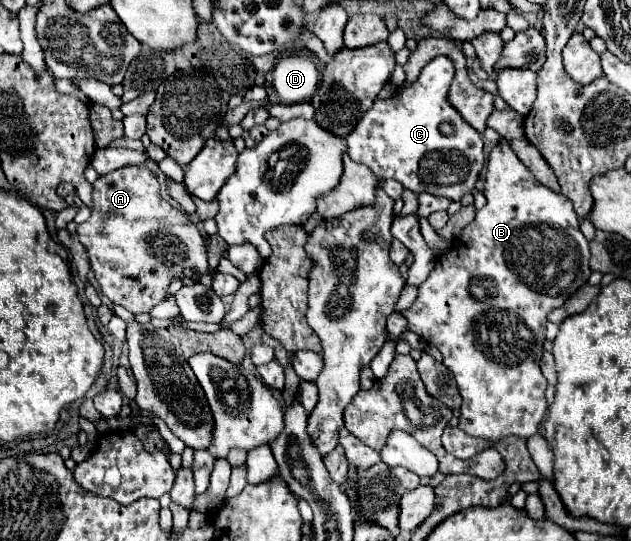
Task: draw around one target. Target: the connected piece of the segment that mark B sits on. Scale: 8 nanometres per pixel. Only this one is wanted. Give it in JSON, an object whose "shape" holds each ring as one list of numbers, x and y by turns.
{"shape":[[509,141,499,143,501,145,491,151,487,161,483,191,487,205,477,211,475,221,461,231,455,245,443,257,437,257,433,271,419,285,417,301,403,311,407,327,435,345,443,353,443,363,455,375,463,397,459,427,467,435,491,443,511,435,529,439,539,431,547,411,547,379,539,369,547,313,561,307,561,303,583,287,591,275,589,243,579,229,573,203,561,193,549,191,537,183,531,171,517,159]]}

